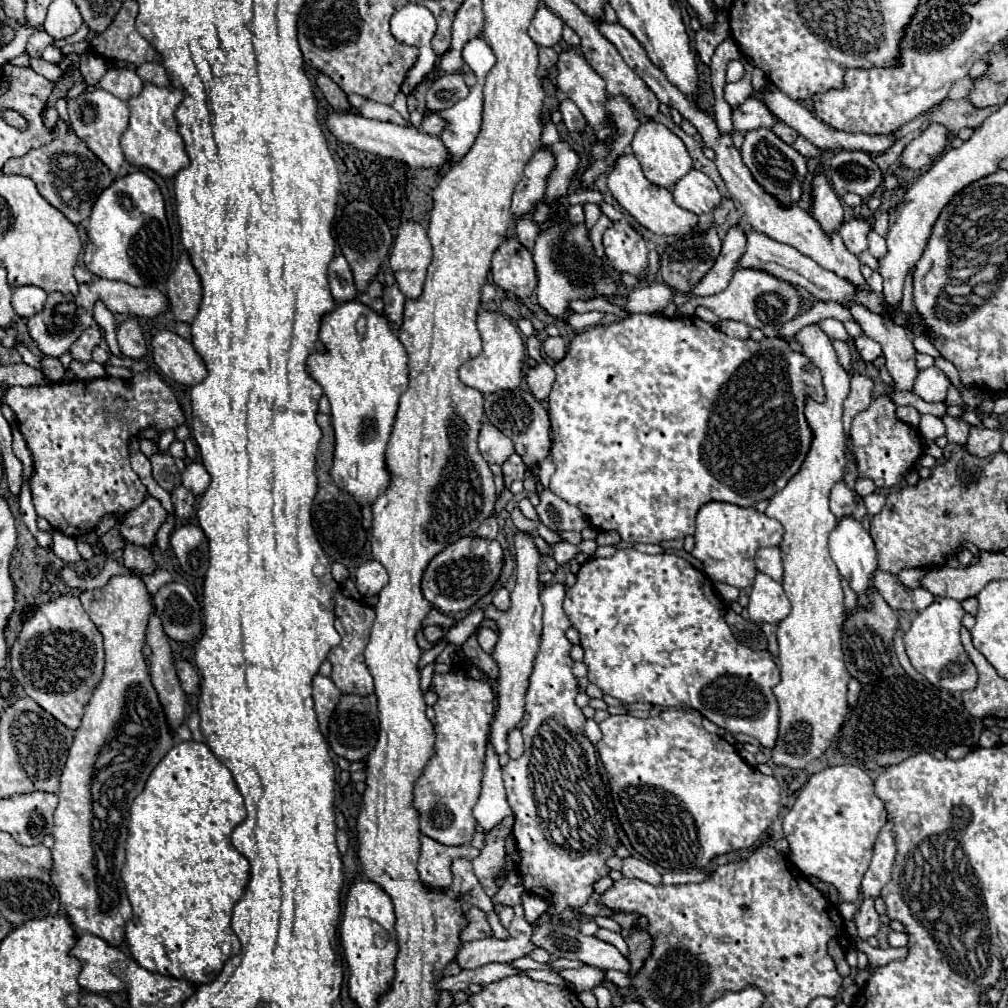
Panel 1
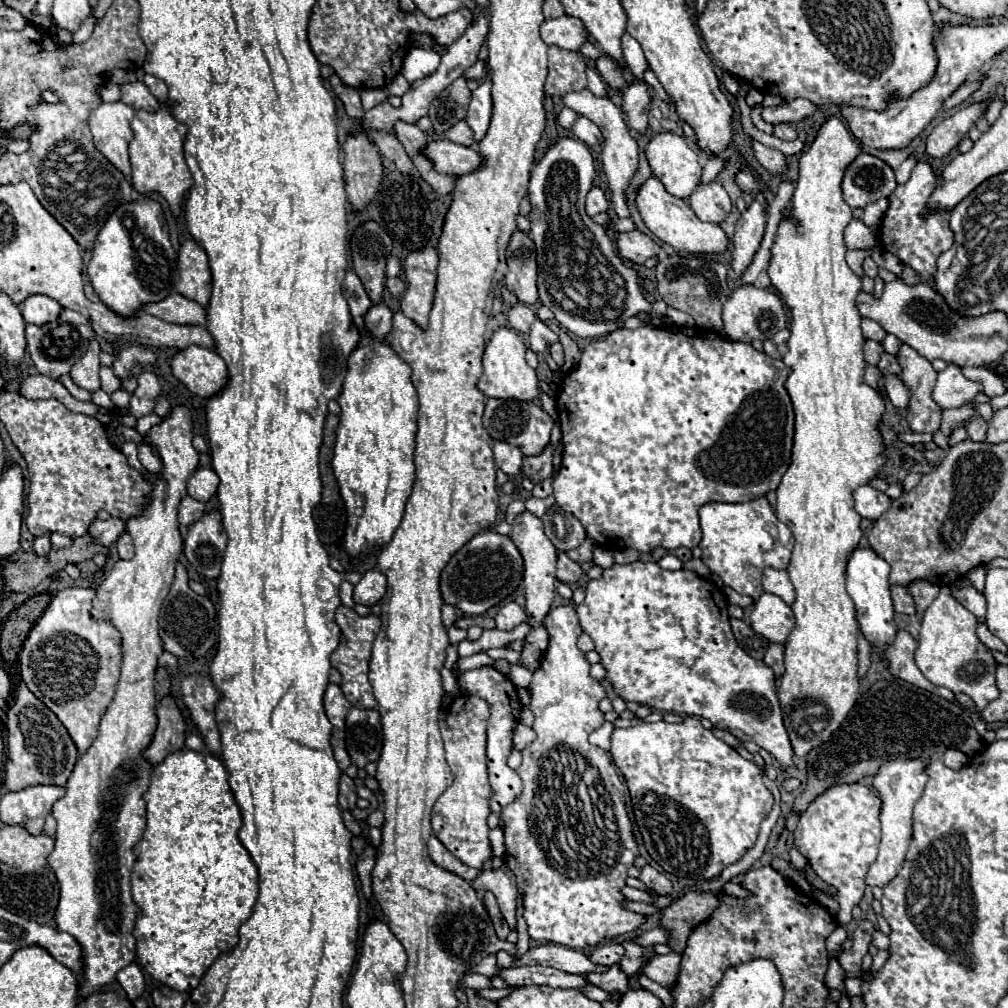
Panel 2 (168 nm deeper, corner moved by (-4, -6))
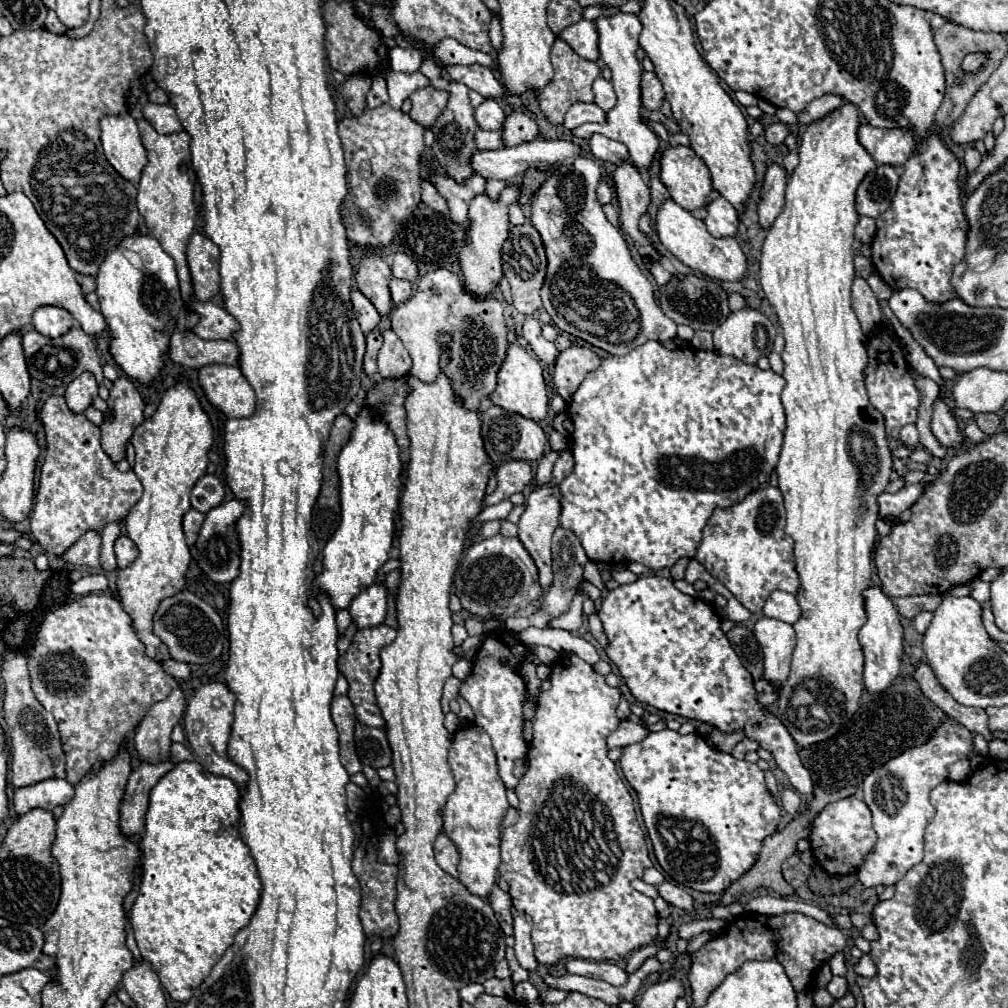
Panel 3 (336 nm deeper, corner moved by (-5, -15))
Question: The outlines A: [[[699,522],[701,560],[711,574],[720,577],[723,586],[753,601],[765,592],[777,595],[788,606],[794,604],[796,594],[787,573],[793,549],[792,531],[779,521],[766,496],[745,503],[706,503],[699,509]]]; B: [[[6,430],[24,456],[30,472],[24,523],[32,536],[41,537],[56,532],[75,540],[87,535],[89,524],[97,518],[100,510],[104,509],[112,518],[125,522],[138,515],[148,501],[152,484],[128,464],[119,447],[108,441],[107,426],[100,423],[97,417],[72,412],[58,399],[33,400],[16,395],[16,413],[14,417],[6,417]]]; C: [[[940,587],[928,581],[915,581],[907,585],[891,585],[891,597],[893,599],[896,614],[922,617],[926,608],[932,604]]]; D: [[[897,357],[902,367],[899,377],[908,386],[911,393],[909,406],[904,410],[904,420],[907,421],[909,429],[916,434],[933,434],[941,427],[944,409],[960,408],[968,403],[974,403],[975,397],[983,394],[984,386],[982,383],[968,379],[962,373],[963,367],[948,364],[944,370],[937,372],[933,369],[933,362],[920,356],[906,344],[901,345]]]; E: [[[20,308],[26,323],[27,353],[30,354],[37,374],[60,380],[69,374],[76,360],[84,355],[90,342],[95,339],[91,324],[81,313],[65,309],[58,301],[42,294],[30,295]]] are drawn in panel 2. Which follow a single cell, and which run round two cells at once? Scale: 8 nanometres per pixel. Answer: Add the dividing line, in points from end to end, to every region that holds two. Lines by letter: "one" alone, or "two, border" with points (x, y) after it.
A: two, border (786, 570), (768, 566), (761, 576), (763, 591)
B: one
C: two, border (907, 587), (913, 598), (916, 614)
D: two, border (938, 372), (931, 394), (935, 403), (942, 410)
E: two, border (63, 308), (54, 320), (44, 324), (26, 324)

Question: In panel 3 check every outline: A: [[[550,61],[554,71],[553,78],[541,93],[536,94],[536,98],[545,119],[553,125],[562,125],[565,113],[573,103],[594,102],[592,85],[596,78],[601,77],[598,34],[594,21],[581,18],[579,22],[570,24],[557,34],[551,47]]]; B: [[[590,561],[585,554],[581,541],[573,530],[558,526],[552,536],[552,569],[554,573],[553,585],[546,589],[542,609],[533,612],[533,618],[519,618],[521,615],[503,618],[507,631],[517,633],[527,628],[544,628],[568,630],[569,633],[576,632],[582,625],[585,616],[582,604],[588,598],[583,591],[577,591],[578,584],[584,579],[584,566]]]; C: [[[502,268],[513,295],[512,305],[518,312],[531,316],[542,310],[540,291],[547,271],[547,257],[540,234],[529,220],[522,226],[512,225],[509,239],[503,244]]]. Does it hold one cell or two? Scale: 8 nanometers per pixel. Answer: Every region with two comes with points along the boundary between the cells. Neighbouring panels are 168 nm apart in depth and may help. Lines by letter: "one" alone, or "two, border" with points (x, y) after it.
A: two, border (556, 39), (563, 40), (582, 57), (598, 63)
B: two, border (577, 591), (568, 603), (568, 608), (559, 615), (553, 616), (544, 627)
C: one

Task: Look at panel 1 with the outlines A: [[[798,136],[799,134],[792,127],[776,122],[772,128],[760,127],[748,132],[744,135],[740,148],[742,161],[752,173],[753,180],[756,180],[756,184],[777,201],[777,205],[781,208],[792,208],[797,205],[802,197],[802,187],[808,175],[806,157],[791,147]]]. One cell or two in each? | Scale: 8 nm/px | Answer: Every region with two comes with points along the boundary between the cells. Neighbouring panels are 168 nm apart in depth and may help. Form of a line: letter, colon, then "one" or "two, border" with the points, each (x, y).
A: two, border (771, 128), (780, 138), (790, 146)

